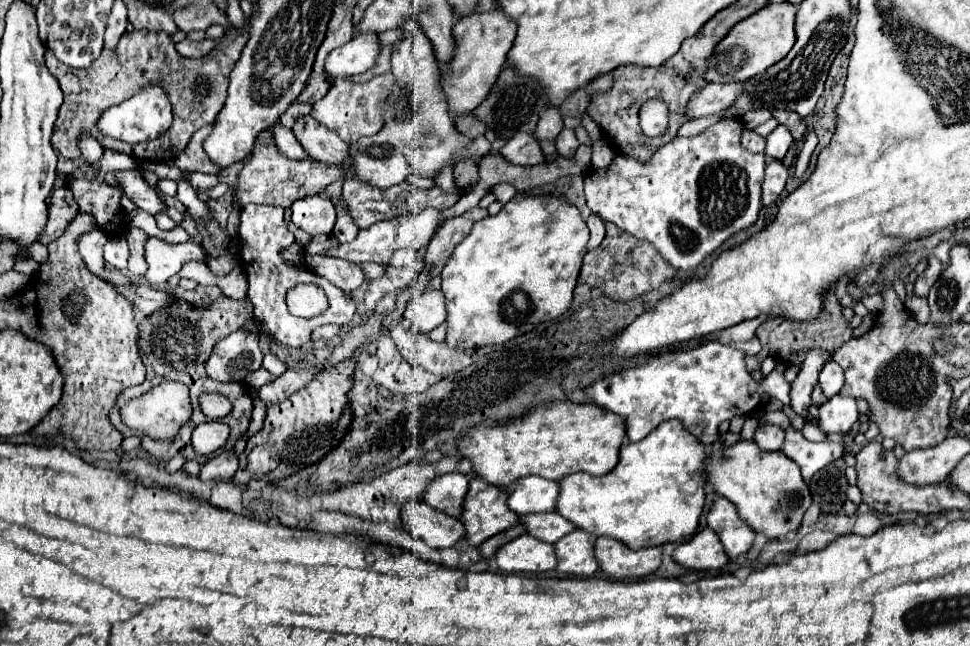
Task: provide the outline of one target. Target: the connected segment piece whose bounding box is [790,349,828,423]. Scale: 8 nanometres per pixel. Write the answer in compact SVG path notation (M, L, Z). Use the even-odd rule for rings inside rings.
M814 349L812 353L808 353L806 361L802 363L802 369L798 373L798 377L792 383L792 391L790 391L790 407L796 415L800 415L806 423L810 423L810 393L814 383L818 381L818 373L822 369L822 365L828 361L828 351L822 349Z

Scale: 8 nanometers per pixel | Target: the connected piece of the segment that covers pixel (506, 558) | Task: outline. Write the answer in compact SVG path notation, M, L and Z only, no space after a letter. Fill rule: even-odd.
M522 535L496 553L498 567L506 573L546 573L556 569L556 549L544 541Z

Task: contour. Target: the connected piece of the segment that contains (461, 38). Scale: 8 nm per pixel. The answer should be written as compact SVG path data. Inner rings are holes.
M500 9L488 13L476 13L468 19L460 19L456 23L456 57L452 59L450 73L442 77L442 89L446 89L448 107L452 119L458 115L470 113L484 101L492 85L496 83L502 65L506 63L506 55L512 49L516 37L516 21L510 21Z

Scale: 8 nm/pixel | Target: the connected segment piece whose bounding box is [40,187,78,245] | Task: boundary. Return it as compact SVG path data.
M66 187L54 189L50 197L50 217L48 217L46 233L44 237L40 237L40 241L48 245L50 241L58 239L64 233L68 221L72 221L72 215L76 215L76 211L78 211L78 205L72 197L72 191Z

